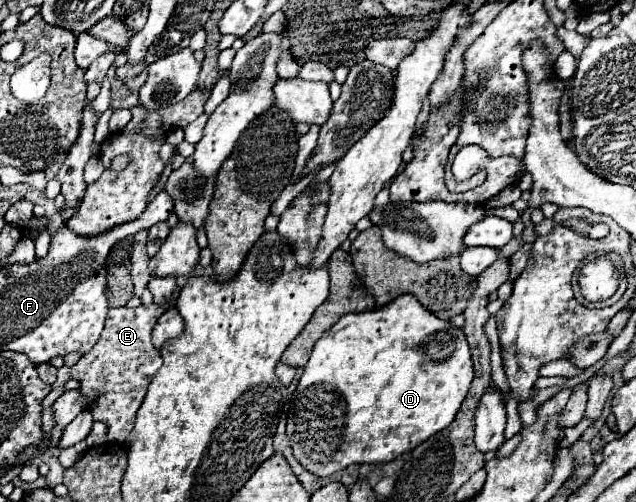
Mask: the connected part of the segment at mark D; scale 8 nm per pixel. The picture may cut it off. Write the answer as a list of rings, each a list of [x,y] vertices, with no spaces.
[[[403,294],[379,310],[345,314],[317,340],[293,394],[287,422],[293,454],[303,468],[321,478],[349,464],[391,462],[447,428],[461,408],[471,380],[473,362],[463,330],[435,318],[415,296]]]

